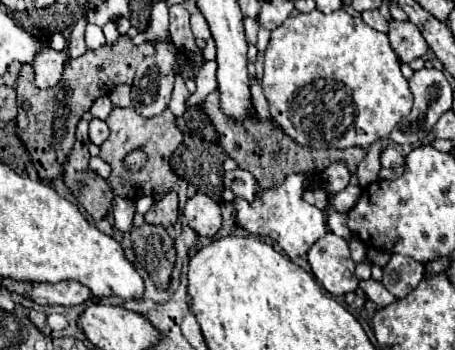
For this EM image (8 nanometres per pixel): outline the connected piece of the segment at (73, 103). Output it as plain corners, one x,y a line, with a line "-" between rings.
120,35
114,47
102,45
96,51
86,51
78,59
70,59
60,83
52,89
38,89
34,83
32,65
22,65
20,77
16,81
18,107
20,107
16,125
20,127
22,143
26,145
32,157
32,163
36,167
36,173
42,181
54,181
64,177
64,165
74,147
74,133
76,133
78,121
82,119
82,113
90,109
94,99
110,93
116,85
122,85
122,83
130,85
140,61
152,53
154,49
150,43
132,45
128,37

